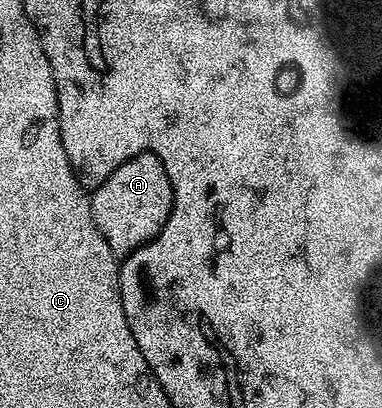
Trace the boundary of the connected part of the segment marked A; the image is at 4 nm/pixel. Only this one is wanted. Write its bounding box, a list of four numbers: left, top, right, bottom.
[90,151,174,257]

